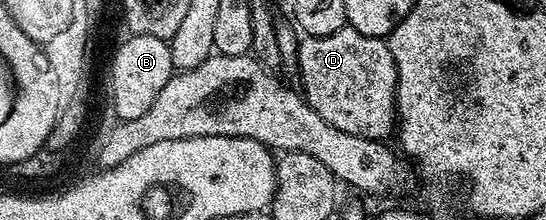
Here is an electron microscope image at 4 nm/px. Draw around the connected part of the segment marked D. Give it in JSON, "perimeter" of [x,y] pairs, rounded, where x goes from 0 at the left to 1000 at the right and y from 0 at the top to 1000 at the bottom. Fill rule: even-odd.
{"perimeter":[[[632,118],[626,136],[619,136],[612,155],[597,155],[595,164],[557,164],[549,182],[549,223],[542,236],[542,300],[546,314],[546,350],[549,345],[548,395],[553,405],[553,432],[564,473],[582,518],[590,518],[590,536],[597,536],[597,555],[604,555],[604,573],[612,573],[617,591],[626,591],[634,609],[656,609],[656,627],[678,627],[679,636],[712,632],[711,614],[720,614],[722,586],[729,564],[725,523],[725,286],[711,223],[709,177],[692,164],[672,164],[656,136]]]}

